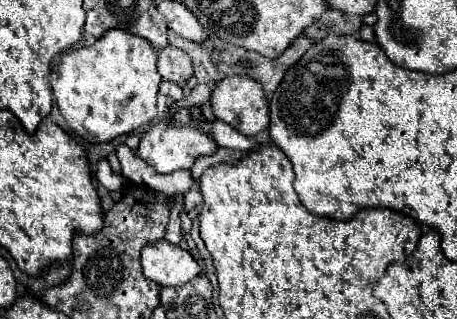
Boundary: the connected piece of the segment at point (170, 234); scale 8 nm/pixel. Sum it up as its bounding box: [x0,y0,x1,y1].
[165,195,183,245]

